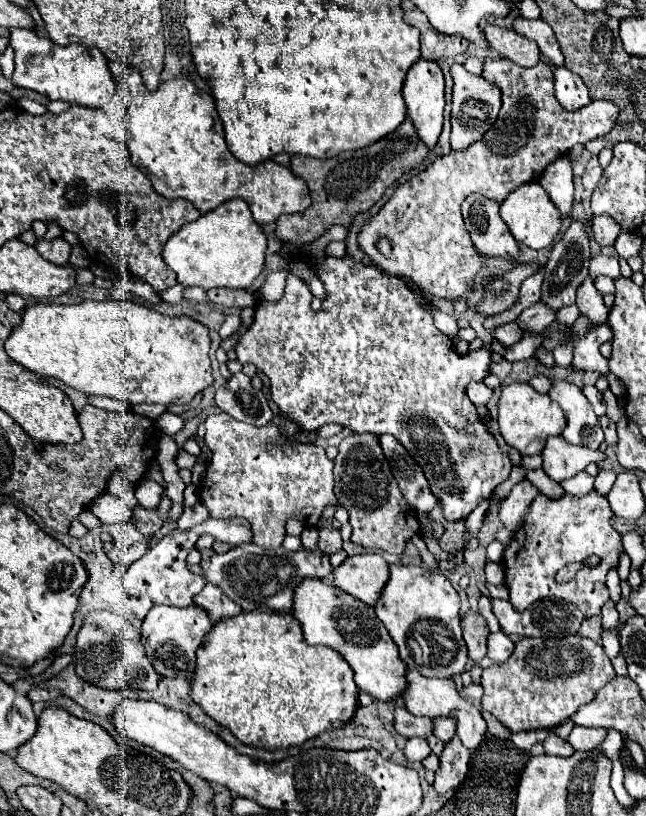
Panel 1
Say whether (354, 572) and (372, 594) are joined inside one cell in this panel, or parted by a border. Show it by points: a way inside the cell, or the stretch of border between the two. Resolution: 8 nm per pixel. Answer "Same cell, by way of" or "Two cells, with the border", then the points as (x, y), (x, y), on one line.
Same cell, by way of (371, 594)

